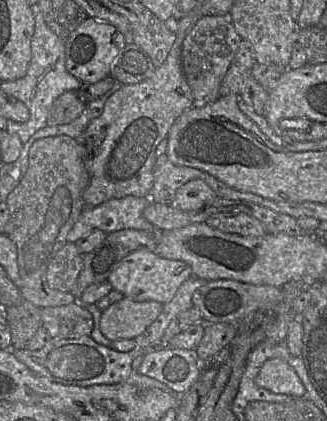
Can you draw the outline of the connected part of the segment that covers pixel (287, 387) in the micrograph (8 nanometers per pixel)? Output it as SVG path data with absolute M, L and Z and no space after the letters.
M278 358L268 359L263 363L255 383L275 394L303 397L306 392L295 370Z

